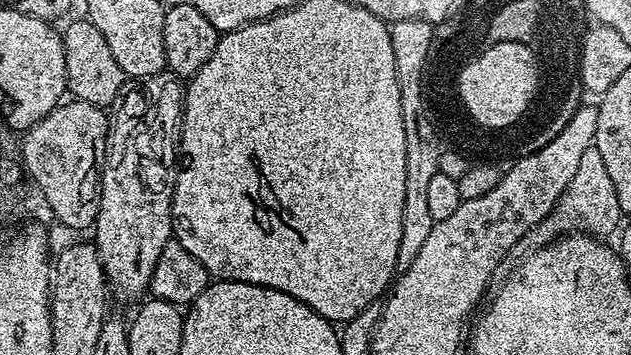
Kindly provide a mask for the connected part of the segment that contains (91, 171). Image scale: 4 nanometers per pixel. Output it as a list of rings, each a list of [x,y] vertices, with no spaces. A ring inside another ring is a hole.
[[[68,99],[51,109],[23,134],[23,168],[31,184],[46,195],[55,220],[68,229],[91,230],[96,224],[100,210],[100,174],[104,149],[108,146],[109,124],[109,114],[101,106]]]

